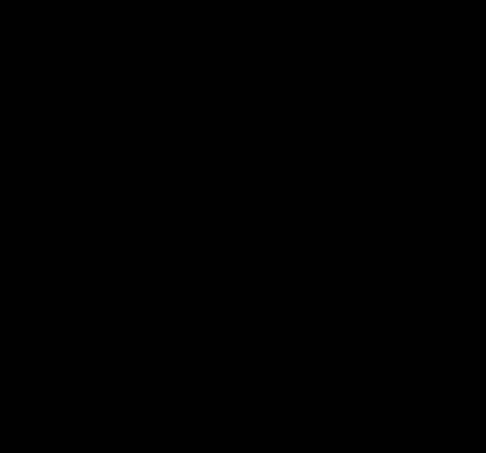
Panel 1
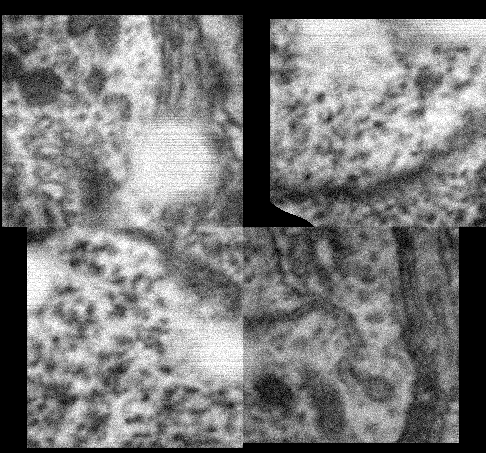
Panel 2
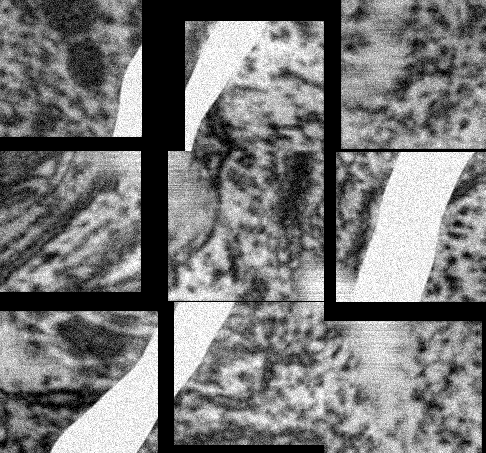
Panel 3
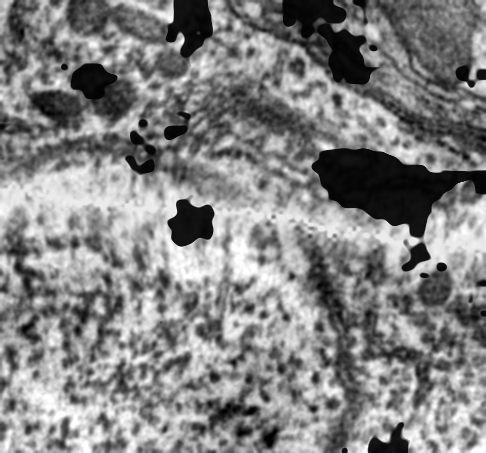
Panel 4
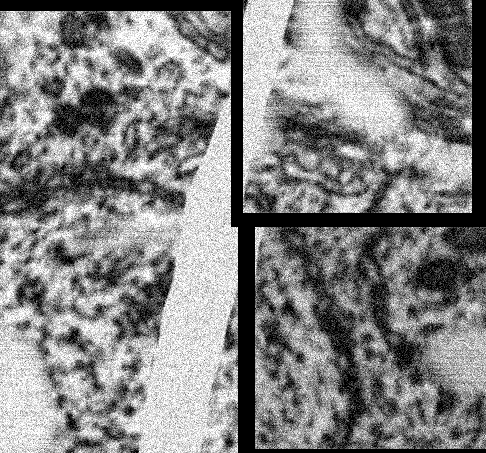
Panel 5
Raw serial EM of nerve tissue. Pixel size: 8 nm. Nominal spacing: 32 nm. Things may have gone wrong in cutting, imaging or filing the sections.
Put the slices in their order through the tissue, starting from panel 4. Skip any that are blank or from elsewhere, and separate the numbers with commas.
4, 3, 2, 5

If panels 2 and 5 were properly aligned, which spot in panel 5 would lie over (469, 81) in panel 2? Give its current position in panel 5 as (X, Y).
(288, 297)

